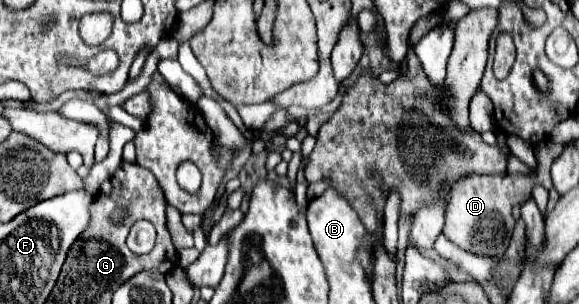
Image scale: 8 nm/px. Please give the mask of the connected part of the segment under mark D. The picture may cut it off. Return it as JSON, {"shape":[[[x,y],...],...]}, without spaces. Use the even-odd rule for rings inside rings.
{"shape":[[[545,140],[534,145],[534,154],[537,161],[535,174],[467,174],[459,178],[449,194],[449,204],[445,212],[445,226],[443,234],[459,248],[473,252],[477,256],[495,256],[501,258],[509,246],[515,218],[511,214],[515,204],[523,204],[529,200],[531,190],[537,184],[545,186],[545,190],[551,190],[551,164],[553,158],[563,150],[561,144],[553,144],[551,140]]]}

